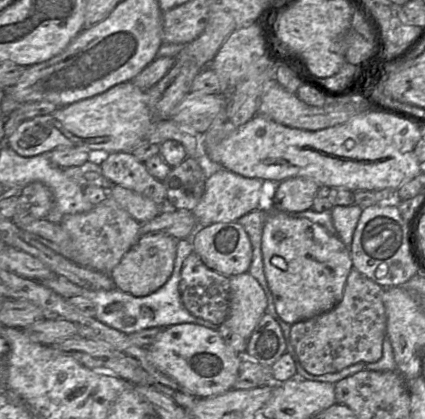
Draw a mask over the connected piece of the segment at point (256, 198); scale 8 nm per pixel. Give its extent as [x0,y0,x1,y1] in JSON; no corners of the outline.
[192,169,267,228]

